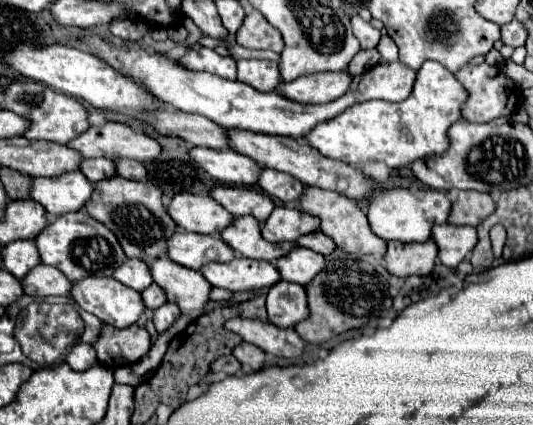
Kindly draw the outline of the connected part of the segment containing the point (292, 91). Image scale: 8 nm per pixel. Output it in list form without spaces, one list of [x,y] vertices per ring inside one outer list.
[[[313,73],[307,77],[297,77],[291,83],[281,83],[275,91],[297,103],[329,103],[339,99],[351,83],[351,75],[343,73]]]

